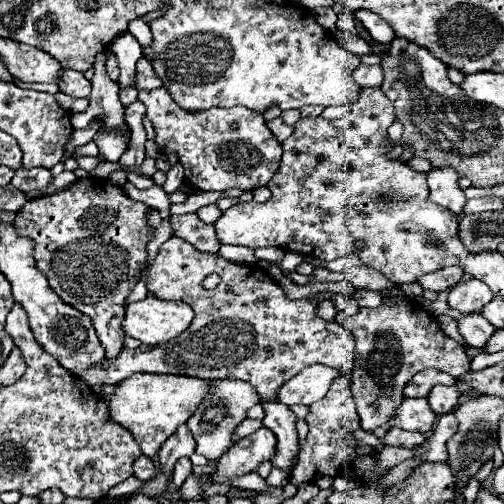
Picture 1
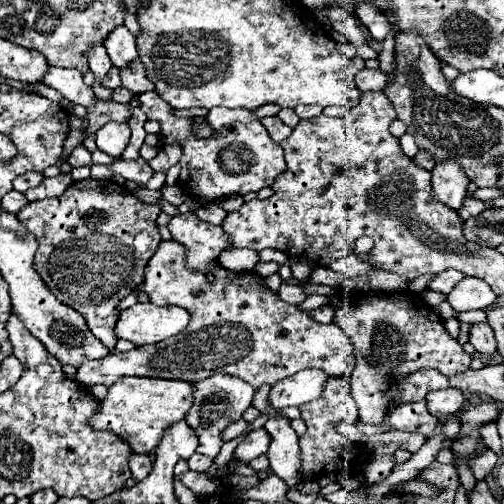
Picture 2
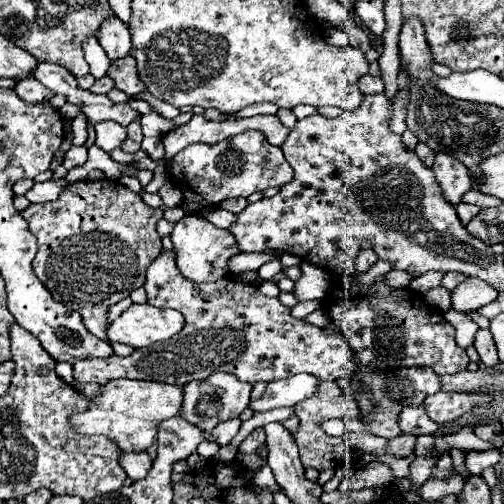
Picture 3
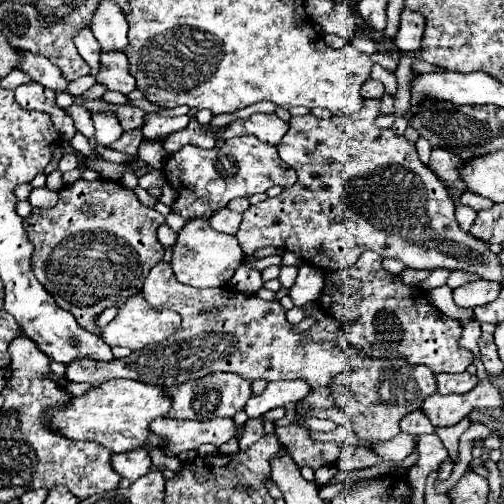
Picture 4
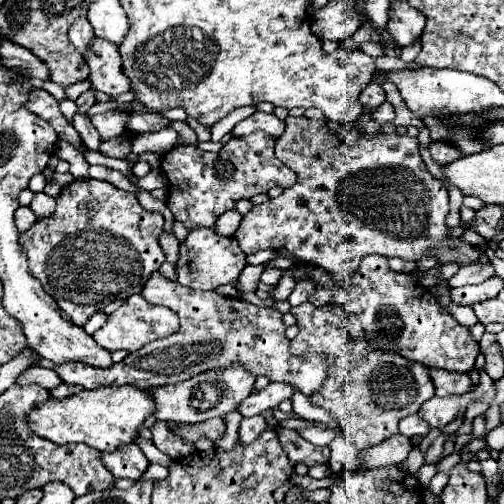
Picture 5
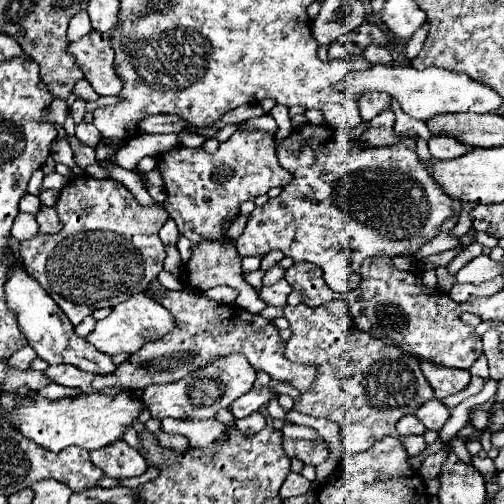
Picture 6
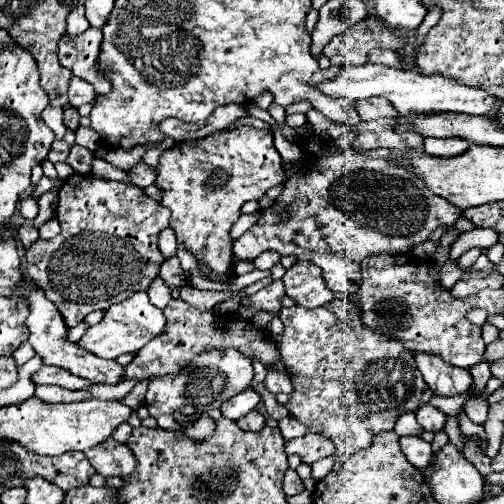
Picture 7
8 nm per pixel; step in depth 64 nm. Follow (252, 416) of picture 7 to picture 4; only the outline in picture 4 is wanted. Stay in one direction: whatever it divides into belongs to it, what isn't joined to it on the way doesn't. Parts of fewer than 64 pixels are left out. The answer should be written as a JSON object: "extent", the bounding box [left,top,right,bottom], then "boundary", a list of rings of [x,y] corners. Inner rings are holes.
{"extent":[240,418,264,450],"boundary":[[[256,418],[256,420],[248,420],[246,422],[246,432],[244,436],[240,438],[240,450],[248,450],[254,442],[258,442],[262,436],[264,436],[264,428],[262,428],[262,420]]]}

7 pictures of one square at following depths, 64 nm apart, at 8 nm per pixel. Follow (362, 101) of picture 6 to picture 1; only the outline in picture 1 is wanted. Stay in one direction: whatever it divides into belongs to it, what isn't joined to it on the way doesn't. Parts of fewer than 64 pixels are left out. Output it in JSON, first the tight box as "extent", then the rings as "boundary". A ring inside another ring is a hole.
{"extent":[354,64,382,88],"boundary":[[[360,64],[354,72],[354,80],[360,88],[368,88],[368,86],[380,86],[382,84],[382,68],[380,66],[366,66],[366,64]]]}

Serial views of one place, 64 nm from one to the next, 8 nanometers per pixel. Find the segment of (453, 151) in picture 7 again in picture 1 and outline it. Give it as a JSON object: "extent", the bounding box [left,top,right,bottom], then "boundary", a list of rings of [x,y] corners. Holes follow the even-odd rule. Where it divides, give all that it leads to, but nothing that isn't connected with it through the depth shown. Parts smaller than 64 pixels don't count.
{"extent":[428,168,466,214],"boundary":[[[432,168],[428,172],[432,202],[444,206],[452,214],[462,214],[466,202],[466,196],[458,186],[458,178],[458,172],[452,172],[450,168]]]}

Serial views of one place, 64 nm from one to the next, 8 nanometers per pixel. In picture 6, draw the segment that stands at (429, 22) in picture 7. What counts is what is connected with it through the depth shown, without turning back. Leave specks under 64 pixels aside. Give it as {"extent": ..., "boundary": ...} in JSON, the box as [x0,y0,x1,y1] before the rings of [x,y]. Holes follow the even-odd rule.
{"extent":[406,22,429,56],"boundary":[[[426,22],[422,28],[418,29],[413,36],[406,43],[406,56],[417,56],[421,49],[423,48],[426,36],[429,32],[429,26]]]}

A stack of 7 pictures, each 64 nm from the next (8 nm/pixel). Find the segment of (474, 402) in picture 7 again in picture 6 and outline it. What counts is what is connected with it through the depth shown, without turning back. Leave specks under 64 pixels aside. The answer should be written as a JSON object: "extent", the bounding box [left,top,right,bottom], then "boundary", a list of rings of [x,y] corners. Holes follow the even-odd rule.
{"extent":[470,409,489,430],"boundary":[[[477,409],[470,414],[470,420],[478,430],[483,430],[487,427],[488,419],[489,413],[485,410]]]}

